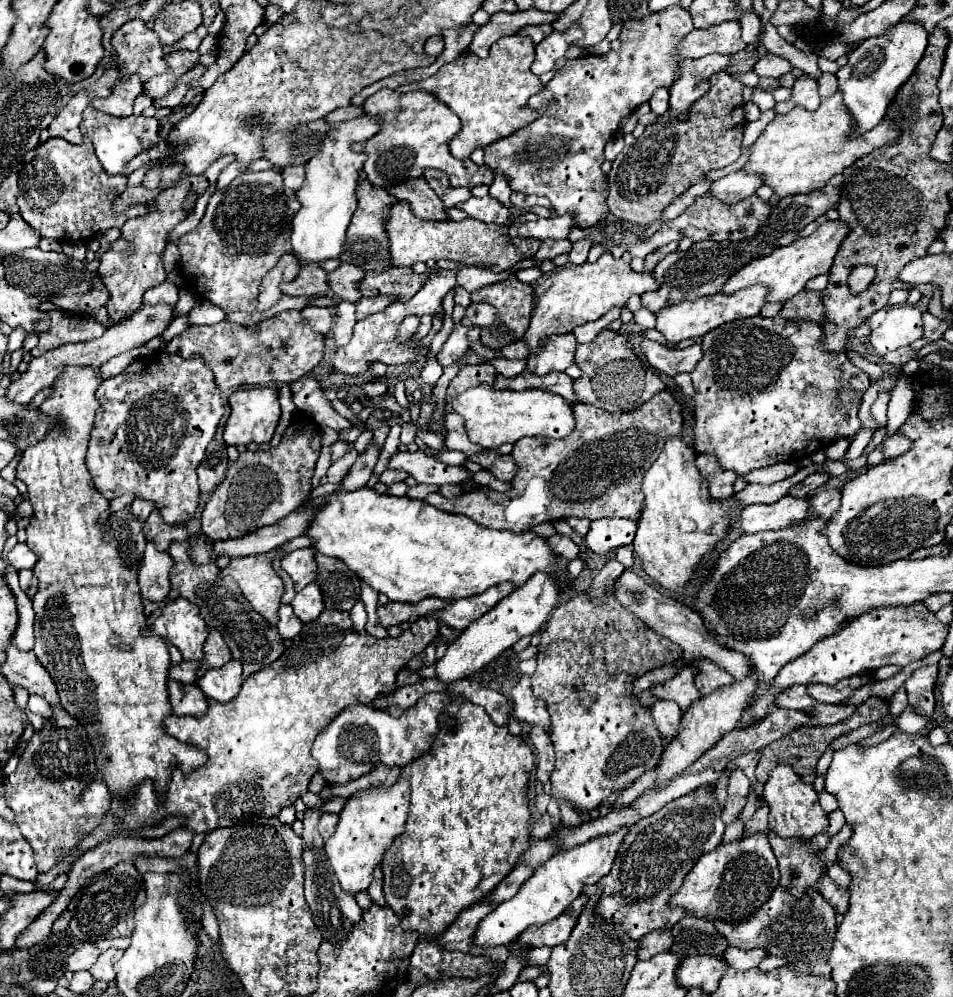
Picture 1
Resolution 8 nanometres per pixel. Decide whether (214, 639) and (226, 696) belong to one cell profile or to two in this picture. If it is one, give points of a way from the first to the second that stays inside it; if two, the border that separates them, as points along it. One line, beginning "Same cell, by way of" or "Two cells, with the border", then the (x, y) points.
Two cells, with the border (199, 676), (205, 675), (205, 672), (207, 672), (207, 670), (222, 668), (225, 664), (227, 664), (227, 662), (229, 662), (229, 660), (232, 659)

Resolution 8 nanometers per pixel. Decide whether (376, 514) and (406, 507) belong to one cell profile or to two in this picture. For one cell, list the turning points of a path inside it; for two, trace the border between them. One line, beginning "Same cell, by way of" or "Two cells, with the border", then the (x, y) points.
Same cell, by way of (405, 515)

